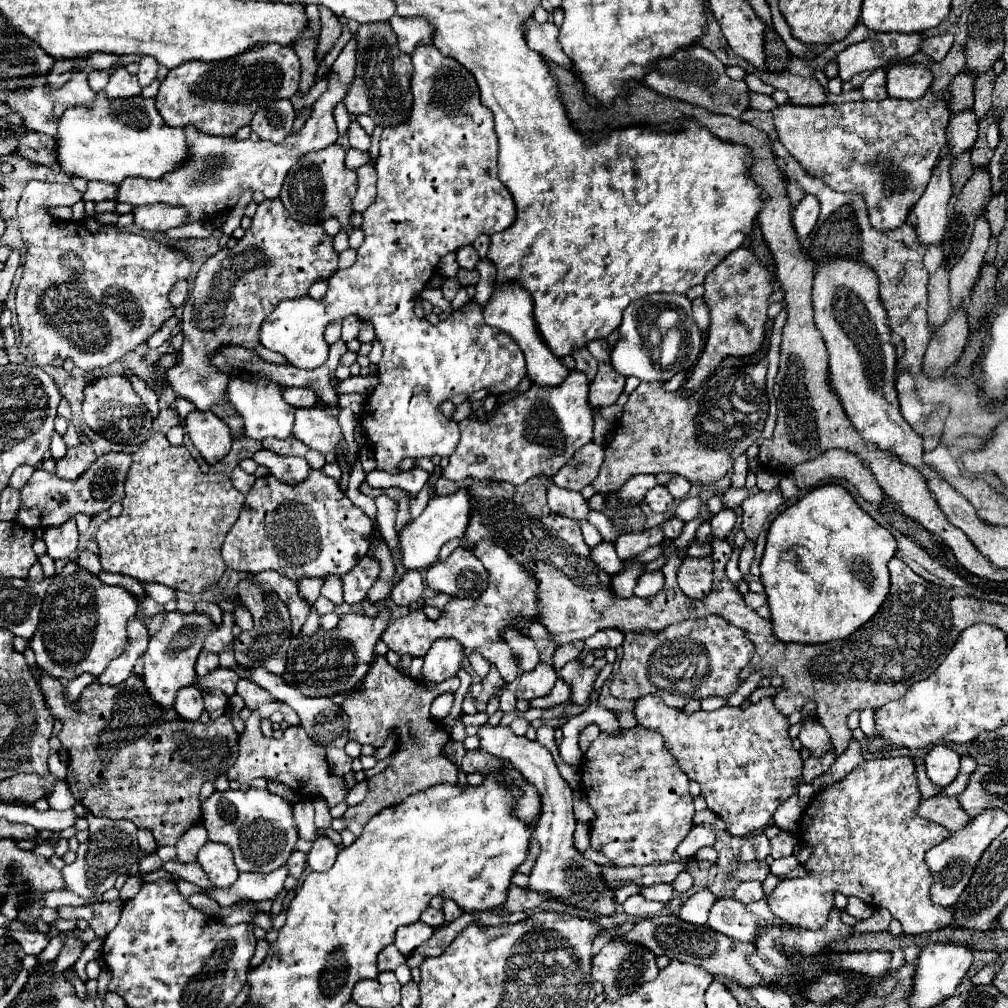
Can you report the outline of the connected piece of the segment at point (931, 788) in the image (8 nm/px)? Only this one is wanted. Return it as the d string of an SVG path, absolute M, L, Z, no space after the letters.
M912 758L914 764L916 764L916 778L918 778L918 788L922 792L924 798L932 798L940 792L940 788L936 784L932 784L924 772L924 760L922 758Z

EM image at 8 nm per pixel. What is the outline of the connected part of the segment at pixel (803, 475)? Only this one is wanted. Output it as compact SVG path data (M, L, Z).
M828 450L816 460L800 464L792 474L798 488L814 486L826 478L844 478L856 486L864 500L874 504L884 502L884 490L880 488L876 476L868 472L868 466L858 456L846 450Z

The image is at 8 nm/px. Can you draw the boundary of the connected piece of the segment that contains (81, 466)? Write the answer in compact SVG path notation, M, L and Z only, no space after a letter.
M78 444L74 448L68 448L66 456L56 460L56 476L62 476L64 480L76 480L80 474L88 470L88 466L96 460L94 450L88 444Z

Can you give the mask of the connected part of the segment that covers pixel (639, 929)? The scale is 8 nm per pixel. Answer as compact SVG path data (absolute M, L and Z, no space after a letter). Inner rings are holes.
M658 914L658 916L652 916L652 918L638 920L636 926L624 938L650 948L656 956L666 954L668 958L676 958L676 960L682 960L682 962L688 962L688 964L702 966L710 974L732 978L746 988L760 986L760 984L768 986L768 982L746 962L746 956L750 956L754 952L754 946L750 942L732 940L732 938L720 934L720 932L714 932L708 926L696 926L696 924L684 922L684 920L680 920L678 916L672 916L672 914Z

